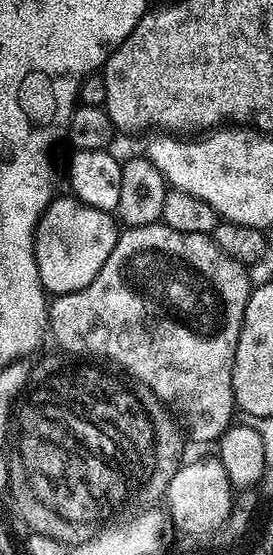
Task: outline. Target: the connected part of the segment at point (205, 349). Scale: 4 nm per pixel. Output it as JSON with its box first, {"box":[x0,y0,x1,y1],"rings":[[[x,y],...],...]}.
{"box":[48,221,254,444],"rings":[[[162,221],[141,227],[129,227],[117,234],[114,249],[110,253],[110,257],[106,257],[106,265],[102,265],[98,277],[94,277],[94,281],[90,281],[90,285],[86,285],[86,289],[57,295],[51,300],[48,309],[50,335],[51,338],[53,335],[57,339],[57,346],[62,351],[68,347],[72,347],[72,350],[103,351],[111,355],[111,358],[119,359],[124,363],[124,366],[130,368],[132,377],[141,382],[142,385],[149,387],[161,403],[172,412],[177,424],[183,428],[189,440],[192,438],[196,443],[215,444],[234,423],[232,411],[234,412],[236,407],[236,398],[232,388],[232,366],[234,365],[234,353],[238,345],[242,321],[246,313],[246,305],[254,286],[253,280],[248,280],[248,271],[249,268],[245,264],[234,261],[234,257],[226,257],[226,253],[222,253],[222,249],[218,249],[218,245],[211,235],[182,233],[178,229],[170,229]]]}

